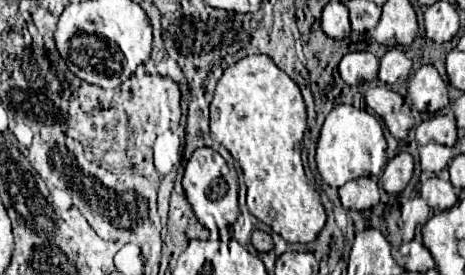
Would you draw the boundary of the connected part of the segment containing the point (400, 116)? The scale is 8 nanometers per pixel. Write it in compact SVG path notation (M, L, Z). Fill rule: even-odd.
M375 86L375 88L367 88L363 92L363 98L365 98L365 104L375 114L381 116L387 130L397 140L403 140L407 136L409 128L413 126L413 116L401 94L389 90L387 86Z

